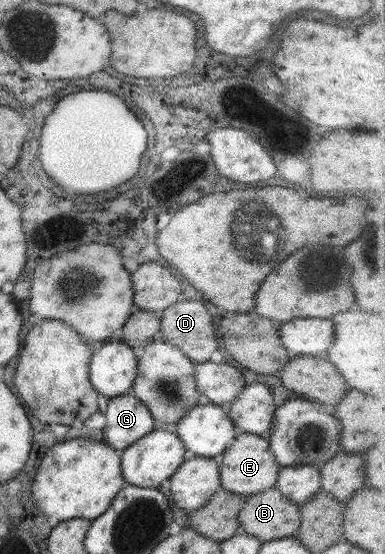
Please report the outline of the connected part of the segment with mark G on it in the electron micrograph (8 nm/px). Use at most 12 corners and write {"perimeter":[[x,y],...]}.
{"perimeter":[[132,393],[108,399],[102,442],[128,448],[154,426]]}

